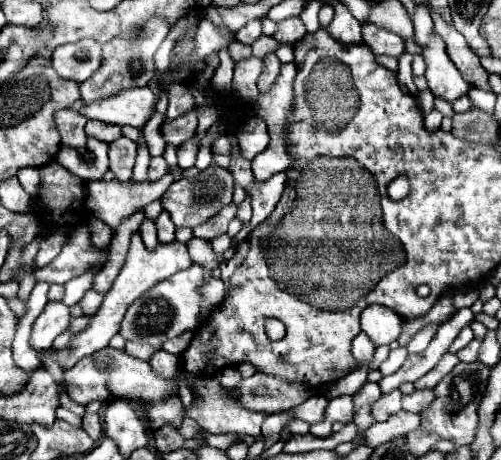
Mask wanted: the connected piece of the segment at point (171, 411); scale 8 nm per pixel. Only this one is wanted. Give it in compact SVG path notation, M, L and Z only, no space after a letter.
M169 399L167 403L157 403L157 405L143 403L143 407L147 409L151 429L159 429L159 427L163 427L167 423L173 423L173 425L179 427L183 417L185 417L185 409L183 409L179 399Z

